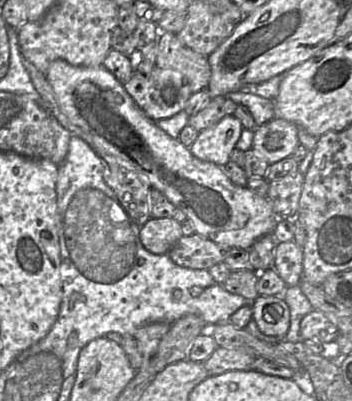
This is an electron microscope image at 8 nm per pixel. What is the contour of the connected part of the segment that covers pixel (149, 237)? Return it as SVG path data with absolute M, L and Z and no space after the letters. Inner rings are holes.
M173 217L151 218L140 228L140 241L153 254L167 254L182 237L181 224Z

